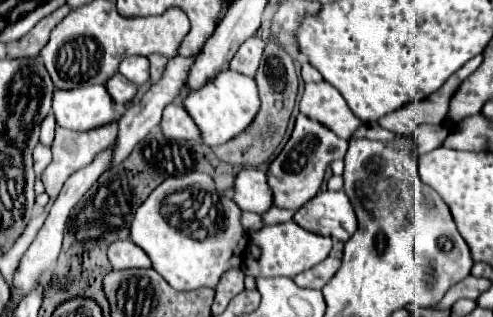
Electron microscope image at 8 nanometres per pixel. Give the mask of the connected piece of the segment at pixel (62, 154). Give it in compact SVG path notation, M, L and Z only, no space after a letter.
M104 125L100 129L92 129L90 133L78 133L78 131L70 131L70 129L56 129L56 139L52 143L52 163L46 167L46 171L42 173L42 183L46 187L46 193L50 195L50 199L56 199L62 185L66 183L66 179L76 173L78 169L90 165L90 161L94 161L94 157L98 153L102 153L102 149L108 149L114 141L116 141L116 131L118 125Z

